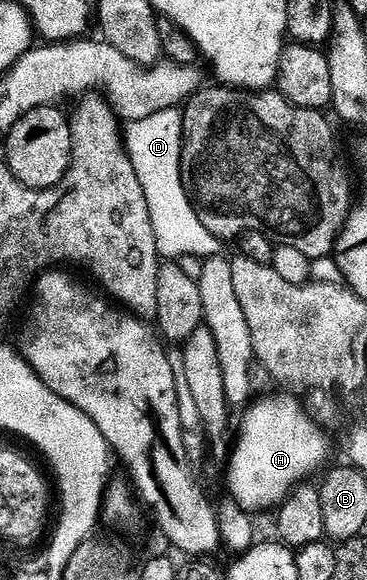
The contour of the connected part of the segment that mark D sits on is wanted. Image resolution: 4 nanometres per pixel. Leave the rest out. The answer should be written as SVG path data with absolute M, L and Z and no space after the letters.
M179 108L159 111L149 118L132 121L124 133L124 147L135 163L138 181L145 190L155 244L159 256L177 260L179 256L209 258L218 253L219 242L201 222L185 181L185 155L183 141L186 137L186 119Z

